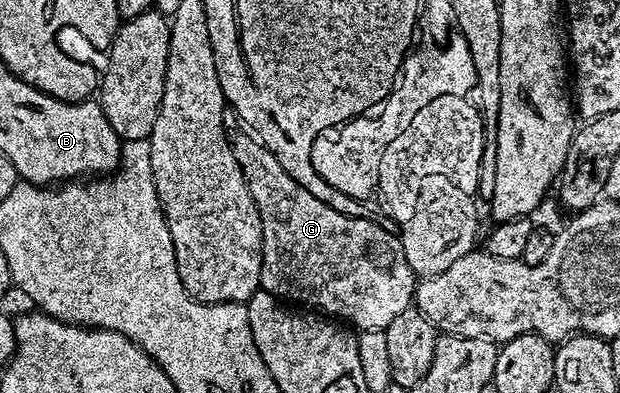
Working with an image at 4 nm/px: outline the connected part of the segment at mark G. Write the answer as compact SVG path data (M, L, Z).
M235 136L232 144L236 163L240 163L240 171L244 171L248 191L252 191L252 199L256 199L262 220L261 288L279 299L301 303L331 318L341 319L358 331L389 329L396 315L411 308L416 288L416 274L404 255L401 236L397 232L389 233L384 226L366 217L349 217L341 213L329 200L321 201L314 189L300 187L300 183L296 183L296 179L292 179L292 175L280 167L280 159L276 159L276 155L272 155L272 151L268 151L257 136L249 136Z

